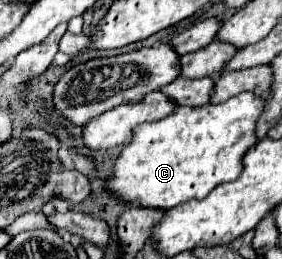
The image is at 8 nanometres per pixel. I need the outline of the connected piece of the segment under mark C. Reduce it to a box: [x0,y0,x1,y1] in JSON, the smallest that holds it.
[105,92,265,210]

